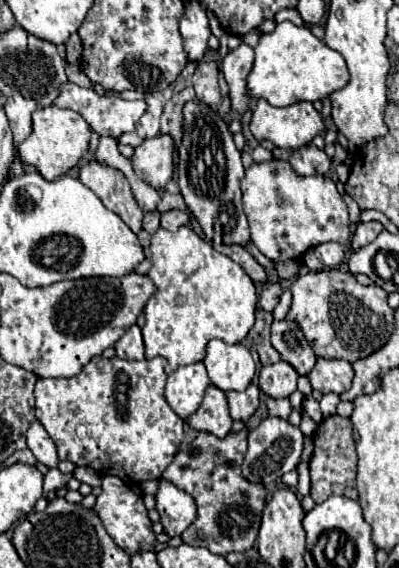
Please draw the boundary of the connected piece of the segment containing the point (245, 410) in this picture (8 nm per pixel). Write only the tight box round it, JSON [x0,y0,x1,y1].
[227,383,259,421]

